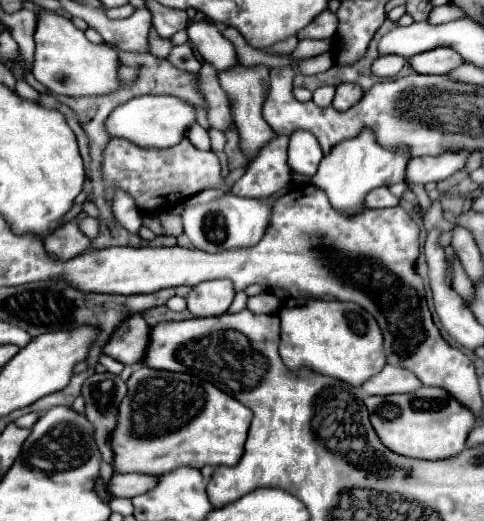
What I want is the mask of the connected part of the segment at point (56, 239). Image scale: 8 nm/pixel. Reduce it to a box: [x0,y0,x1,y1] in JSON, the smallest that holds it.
[44,213,90,261]

